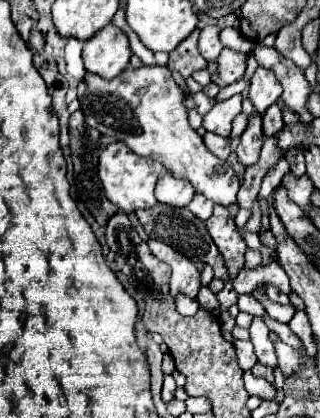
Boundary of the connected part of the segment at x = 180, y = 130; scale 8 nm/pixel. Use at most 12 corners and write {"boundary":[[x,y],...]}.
{"boundary":[[166,66],[84,74],[90,128],[220,206],[240,180],[188,124]]}

